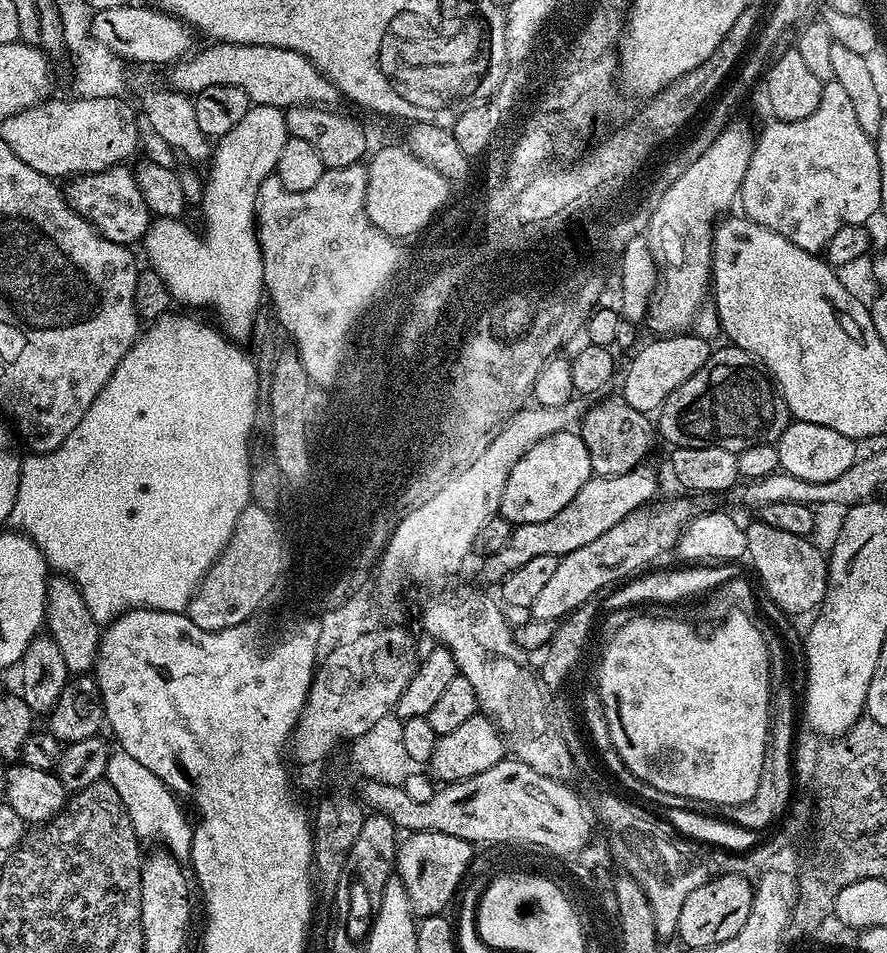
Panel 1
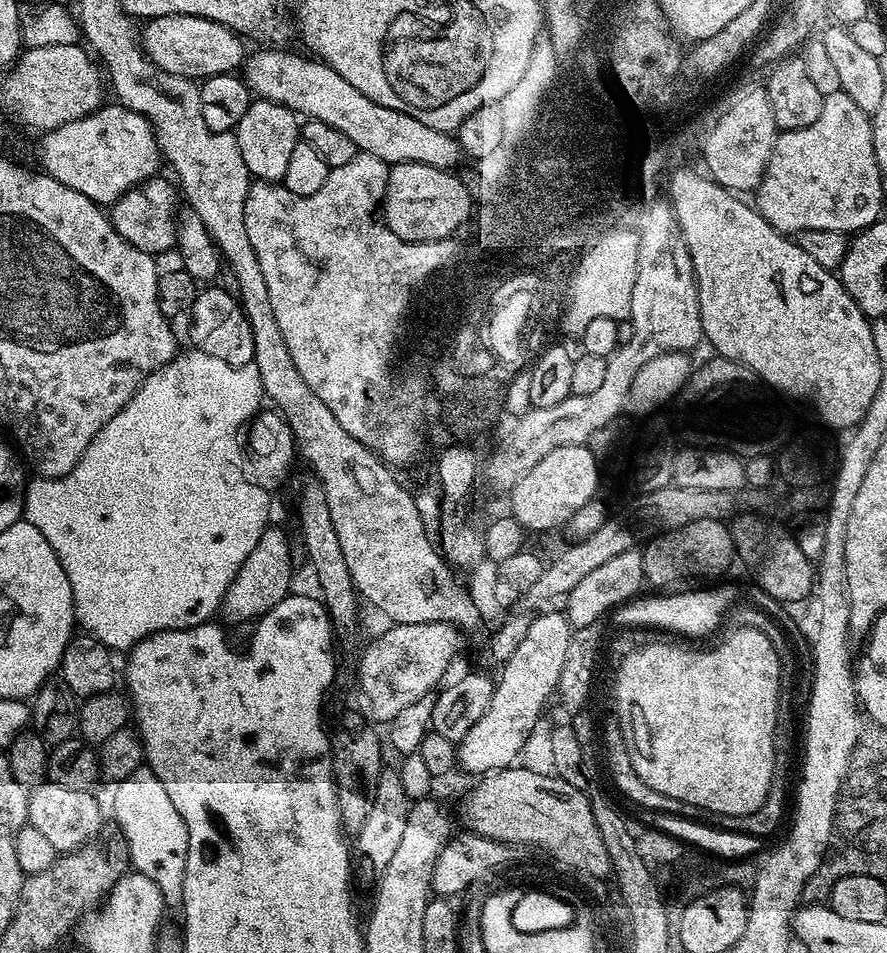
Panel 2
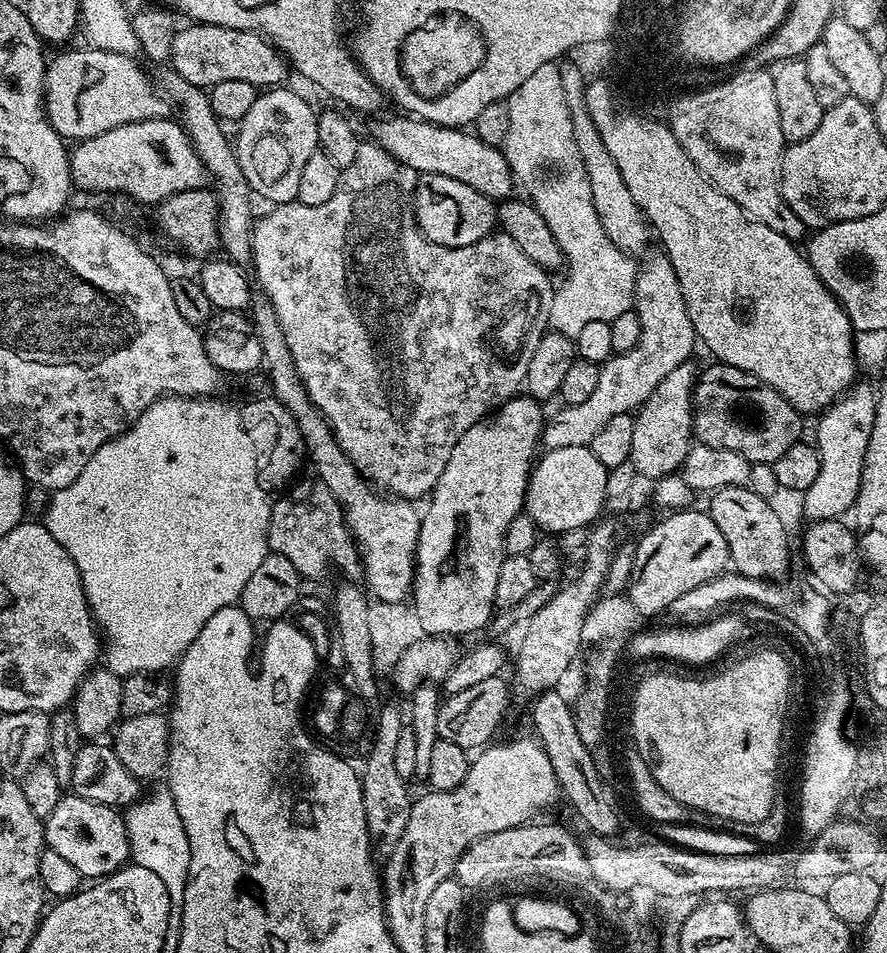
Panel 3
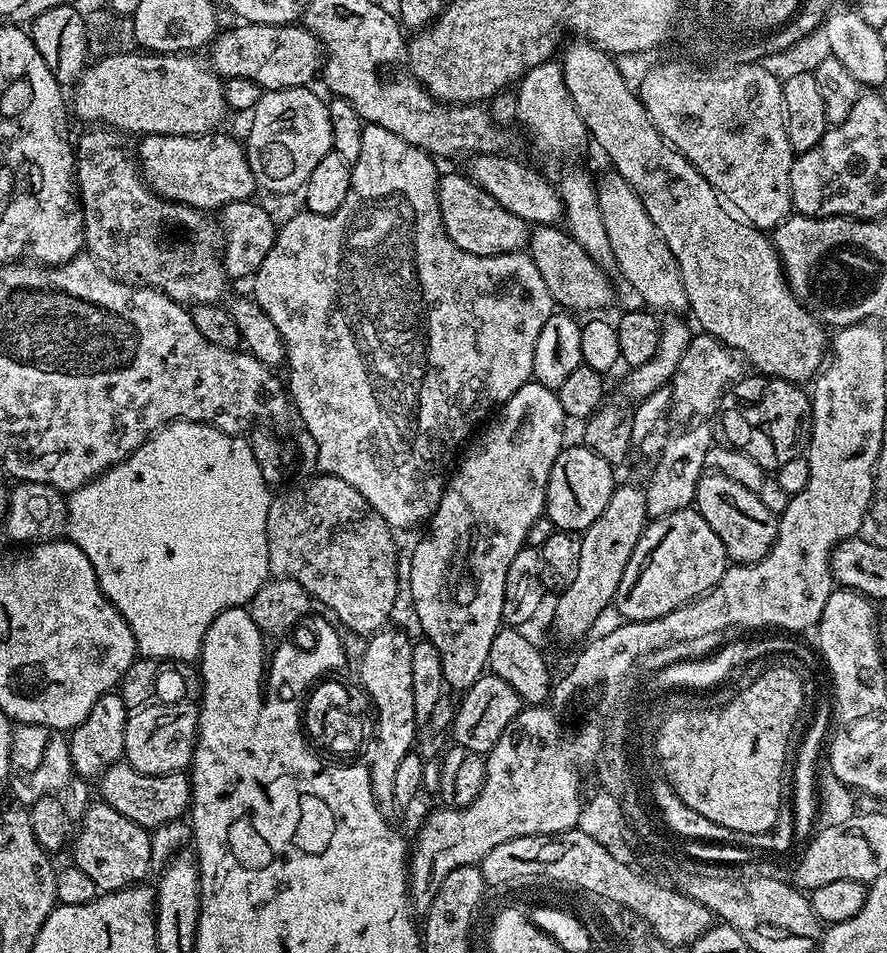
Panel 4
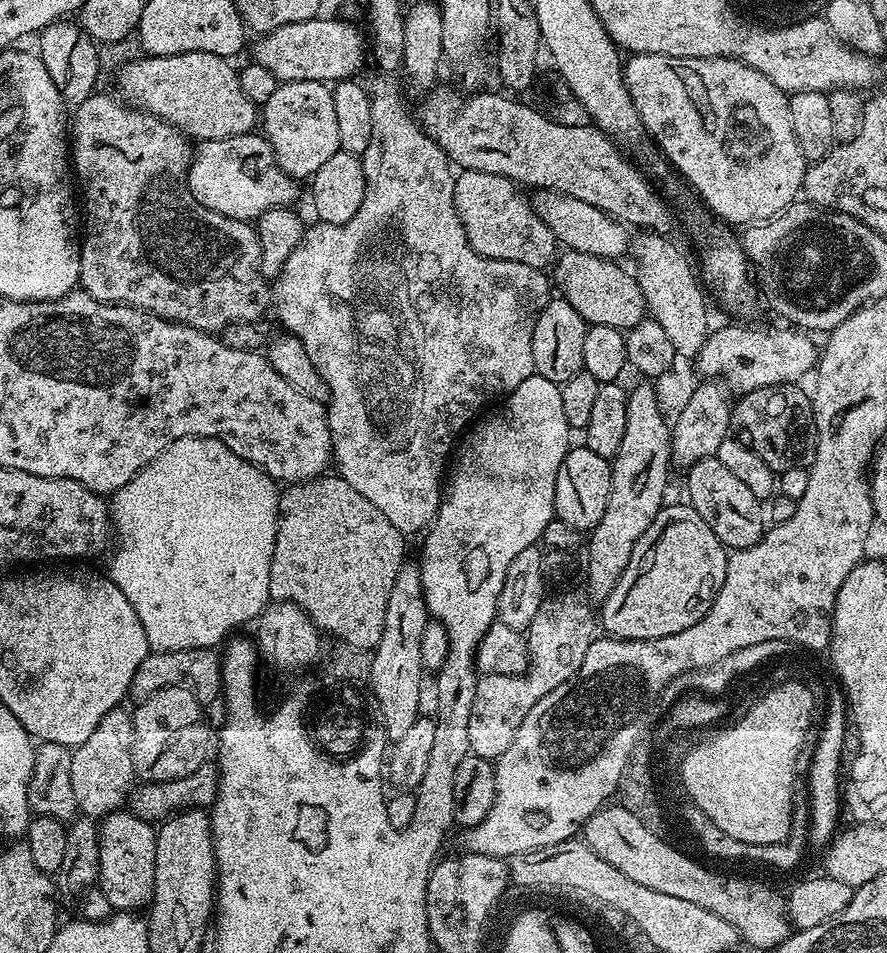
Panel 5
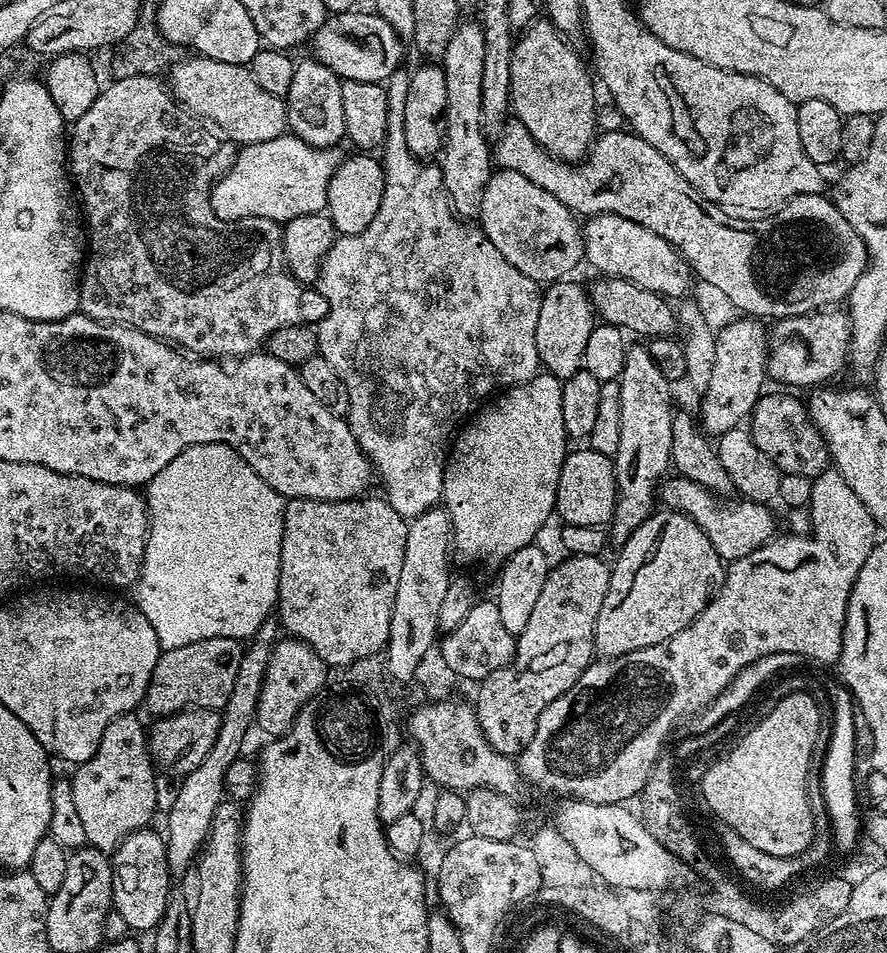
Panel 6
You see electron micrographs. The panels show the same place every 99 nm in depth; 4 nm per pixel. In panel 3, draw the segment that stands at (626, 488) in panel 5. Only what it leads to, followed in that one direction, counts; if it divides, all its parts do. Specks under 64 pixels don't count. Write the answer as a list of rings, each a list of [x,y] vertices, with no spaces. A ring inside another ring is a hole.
[[[600,522],[589,531],[588,545],[583,553],[584,565],[580,568],[580,573],[569,582],[568,585],[557,587],[556,593],[550,598],[550,602],[546,602],[546,606],[542,606],[542,610],[538,610],[538,614],[534,614],[526,622],[528,628],[524,632],[524,637],[520,640],[520,653],[516,656],[516,680],[520,683],[520,688],[524,692],[532,692],[531,694],[539,694],[552,689],[565,679],[569,669],[577,663],[581,644],[582,644],[582,624],[584,616],[587,615],[589,608],[596,603],[601,595],[602,589],[605,587],[608,568],[614,555],[614,549],[617,547],[616,528],[612,524],[604,524]]]

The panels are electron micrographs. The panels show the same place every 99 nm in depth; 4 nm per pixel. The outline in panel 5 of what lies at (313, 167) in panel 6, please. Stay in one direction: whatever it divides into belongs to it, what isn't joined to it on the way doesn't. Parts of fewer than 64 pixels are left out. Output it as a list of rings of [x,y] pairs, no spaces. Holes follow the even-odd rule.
[[[255,131],[221,140],[201,140],[195,145],[192,165],[188,171],[188,189],[194,198],[198,198],[198,202],[202,202],[202,206],[206,206],[206,210],[214,210],[231,220],[255,222],[266,210],[295,205],[296,188],[297,181],[287,176],[278,166],[270,142]]]

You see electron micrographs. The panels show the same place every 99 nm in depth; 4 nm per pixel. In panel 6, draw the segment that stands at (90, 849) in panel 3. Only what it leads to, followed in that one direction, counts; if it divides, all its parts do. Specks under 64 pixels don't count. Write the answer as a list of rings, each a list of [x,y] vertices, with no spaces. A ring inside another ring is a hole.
[[[146,827],[132,832],[110,856],[112,861],[112,906],[114,911],[122,914],[126,926],[133,933],[145,932],[148,934],[155,930],[160,925],[160,919],[166,914],[166,906],[173,895],[174,878],[168,869],[164,838],[159,831],[157,833],[152,831],[151,827]]]

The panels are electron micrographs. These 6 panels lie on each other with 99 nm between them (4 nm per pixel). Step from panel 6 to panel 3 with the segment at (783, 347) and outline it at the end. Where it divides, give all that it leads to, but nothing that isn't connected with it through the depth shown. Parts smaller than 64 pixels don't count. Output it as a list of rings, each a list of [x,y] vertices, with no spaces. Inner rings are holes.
[[[689,362],[670,370],[658,386],[654,386],[654,394],[646,398],[634,416],[633,449],[645,448],[648,452],[656,452],[657,477],[675,473],[684,463],[689,448],[692,447],[694,433],[692,431],[692,389],[696,386],[698,368]]]

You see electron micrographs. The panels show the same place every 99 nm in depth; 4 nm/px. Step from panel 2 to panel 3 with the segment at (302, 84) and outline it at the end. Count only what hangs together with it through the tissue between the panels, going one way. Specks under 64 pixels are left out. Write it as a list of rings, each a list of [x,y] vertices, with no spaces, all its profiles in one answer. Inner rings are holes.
[[[410,114],[396,115],[400,116],[381,115],[376,118],[381,120],[373,122],[371,139],[380,144],[382,150],[398,158],[398,162],[413,168],[418,174],[442,174],[446,178],[454,178],[454,182],[463,182],[493,202],[507,200],[513,195],[514,177],[497,145],[482,142],[464,128],[443,128],[440,124],[432,124]]]

